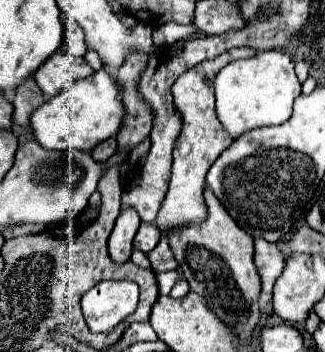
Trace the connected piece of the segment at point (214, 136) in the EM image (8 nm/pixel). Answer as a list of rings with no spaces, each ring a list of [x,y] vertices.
[[[231,48],[211,60],[203,60],[195,68],[181,74],[177,78],[177,82],[173,84],[175,108],[181,114],[181,132],[179,132],[179,136],[175,140],[175,148],[173,148],[173,172],[171,172],[169,192],[157,214],[157,226],[161,228],[163,238],[161,238],[159,246],[155,246],[155,250],[151,250],[151,254],[149,254],[149,260],[151,260],[151,266],[155,272],[167,272],[167,270],[177,268],[177,262],[167,244],[167,230],[183,226],[183,224],[191,224],[191,222],[201,222],[205,218],[205,214],[207,214],[207,208],[203,202],[205,174],[211,168],[211,164],[215,162],[215,158],[219,158],[219,154],[233,142],[233,138],[227,134],[227,130],[223,128],[223,124],[219,122],[217,112],[215,112],[213,80],[219,74],[219,70],[223,66],[227,66],[231,60],[249,58],[253,54],[255,54],[255,50],[251,50],[251,48]]]

